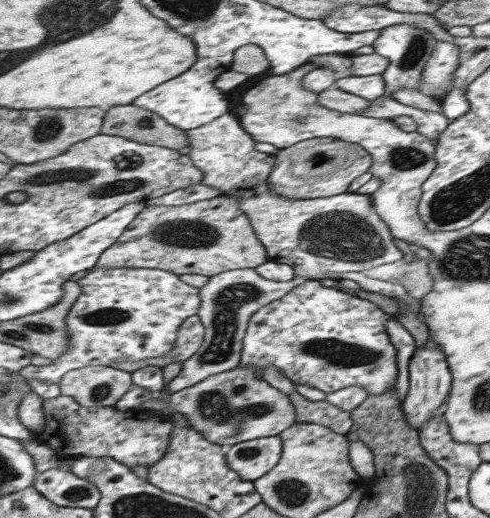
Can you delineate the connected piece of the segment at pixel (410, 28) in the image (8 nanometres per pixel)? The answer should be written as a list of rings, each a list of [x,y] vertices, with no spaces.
[[[394,24],[380,29],[380,35],[371,44],[374,52],[388,59],[388,66],[384,70],[382,79],[385,83],[384,97],[392,97],[394,91],[410,87],[420,90],[421,75],[424,65],[430,58],[436,46],[436,38],[428,30],[418,28],[412,24]]]

